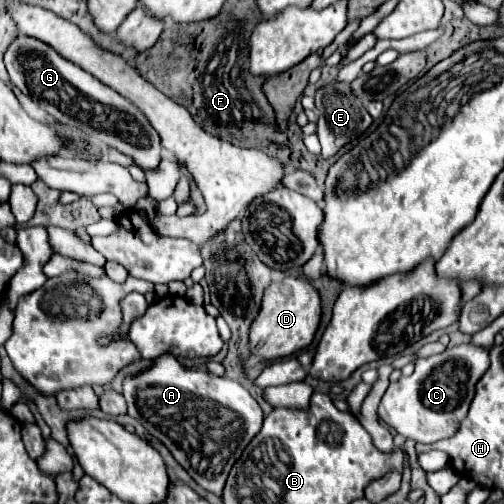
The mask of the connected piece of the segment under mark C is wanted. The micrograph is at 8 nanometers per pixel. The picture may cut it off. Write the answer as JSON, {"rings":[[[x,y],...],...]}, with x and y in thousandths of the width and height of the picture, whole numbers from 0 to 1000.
{"rings":[[[913,683],[881,694],[877,702],[833,710],[817,746],[794,750],[770,766],[754,794],[750,825],[790,861],[825,877],[853,881],[893,869],[909,853],[909,841],[925,829],[929,806],[940,790],[944,754],[956,750],[964,726],[972,726],[968,694],[940,690],[937,683]]]}

